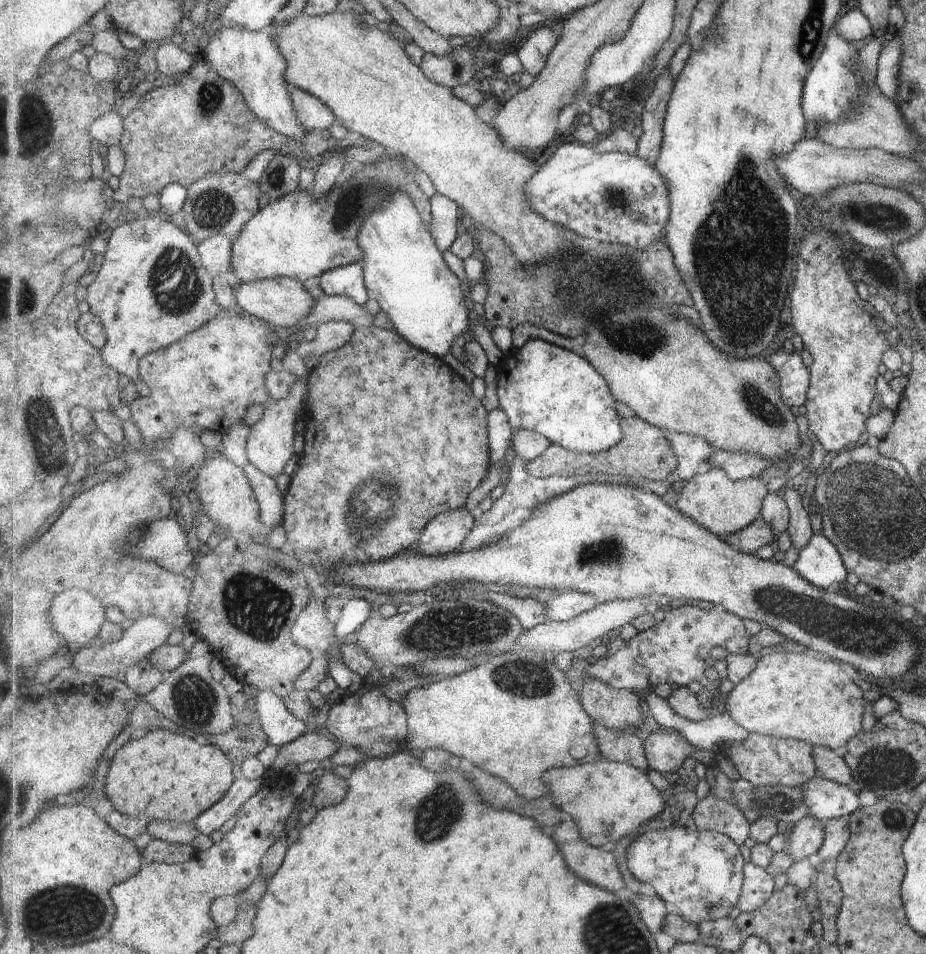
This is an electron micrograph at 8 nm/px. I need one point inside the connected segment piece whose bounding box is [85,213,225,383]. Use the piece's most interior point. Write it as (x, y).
(151, 268)

